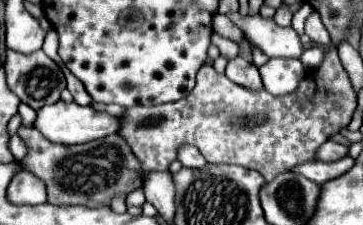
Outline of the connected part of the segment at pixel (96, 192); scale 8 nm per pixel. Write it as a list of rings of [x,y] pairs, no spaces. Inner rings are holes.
[[[19,127],[17,133],[27,143],[27,155],[19,163],[45,183],[47,201],[51,205],[111,205],[113,197],[127,193],[127,183],[131,183],[131,171],[139,171],[139,161],[127,147],[125,139],[121,139],[121,135],[117,133],[81,145],[51,143],[35,127]]]

